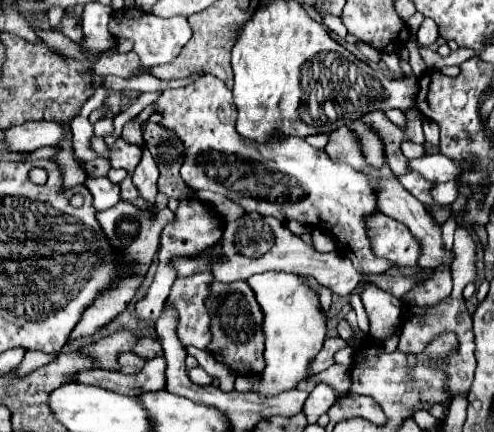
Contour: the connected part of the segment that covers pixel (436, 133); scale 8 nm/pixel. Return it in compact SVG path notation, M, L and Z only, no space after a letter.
M423 119L423 132L425 136L425 142L431 145L439 146L440 143L440 128L437 123L430 119Z

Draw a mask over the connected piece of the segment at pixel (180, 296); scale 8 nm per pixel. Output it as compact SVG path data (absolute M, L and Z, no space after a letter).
M195 273L195 277L177 279L171 287L167 305L179 311L177 335L185 347L193 345L199 349L207 349L211 341L209 315L203 303L211 281L211 273Z

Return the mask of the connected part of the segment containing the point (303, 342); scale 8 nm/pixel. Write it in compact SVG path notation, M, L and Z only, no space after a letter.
M269 271L263 275L249 277L259 307L263 309L263 335L265 335L265 369L259 375L245 375L235 379L237 391L255 391L259 395L271 397L289 389L295 389L297 383L311 379L309 363L311 357L319 353L327 335L325 313L319 303L319 293L309 287L309 283L295 273L277 273Z

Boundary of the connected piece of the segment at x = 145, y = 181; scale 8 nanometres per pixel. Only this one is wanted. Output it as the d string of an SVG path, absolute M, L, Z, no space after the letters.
M143 145L143 157L141 157L141 163L137 165L137 169L133 171L133 183L139 191L139 195L149 203L149 211L153 211L153 205L155 205L155 197L157 197L157 177L159 177L159 171L157 171L157 165L151 157L151 153L145 149Z

